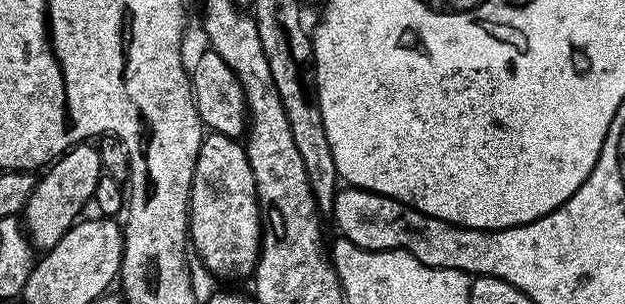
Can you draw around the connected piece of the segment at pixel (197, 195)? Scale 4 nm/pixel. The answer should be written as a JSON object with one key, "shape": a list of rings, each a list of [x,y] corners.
{"shape":[[[210,131],[201,141],[199,158],[195,162],[195,174],[189,191],[189,238],[192,251],[197,251],[199,259],[209,272],[222,276],[225,280],[241,280],[252,277],[257,269],[257,259],[261,256],[261,234],[263,221],[261,206],[257,203],[255,174],[247,158],[244,147],[234,137]]]}

